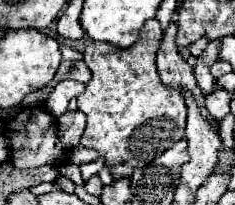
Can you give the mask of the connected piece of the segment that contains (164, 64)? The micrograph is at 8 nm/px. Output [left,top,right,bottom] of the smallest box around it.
[157,23,209,117]

